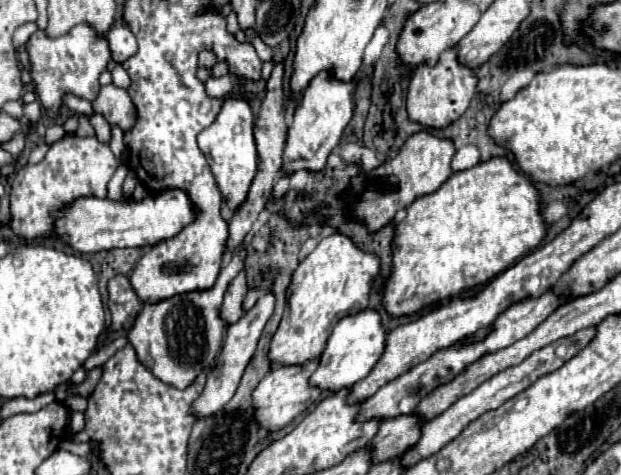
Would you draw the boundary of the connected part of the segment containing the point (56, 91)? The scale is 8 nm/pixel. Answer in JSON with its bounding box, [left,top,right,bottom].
[25,23,111,117]

